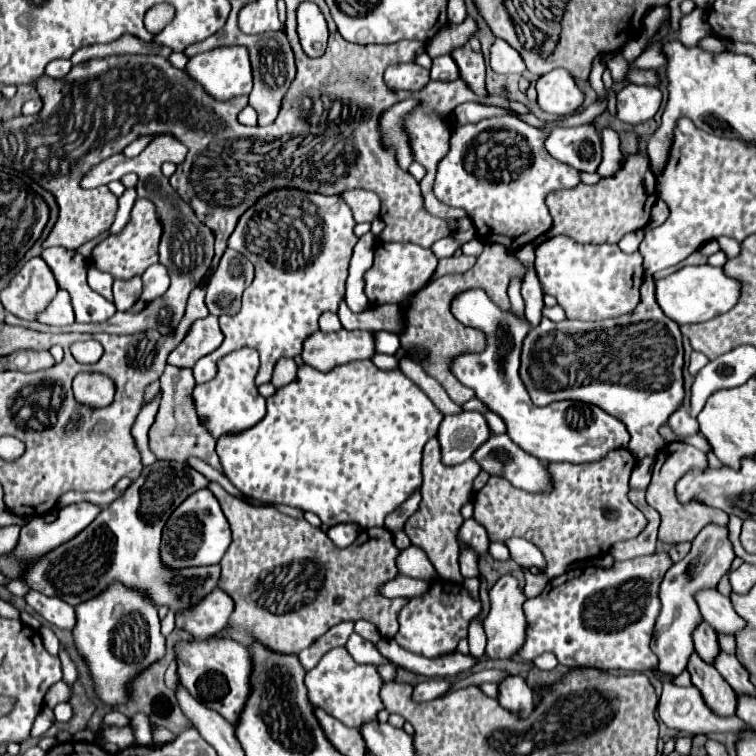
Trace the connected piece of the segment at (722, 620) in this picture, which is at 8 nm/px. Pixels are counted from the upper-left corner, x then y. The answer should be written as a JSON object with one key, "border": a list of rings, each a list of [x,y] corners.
{"border":[[[705,588],[697,592],[695,600],[697,600],[701,616],[713,626],[713,630],[735,634],[745,626],[745,620],[735,614],[729,598],[723,596],[719,590]]]}

